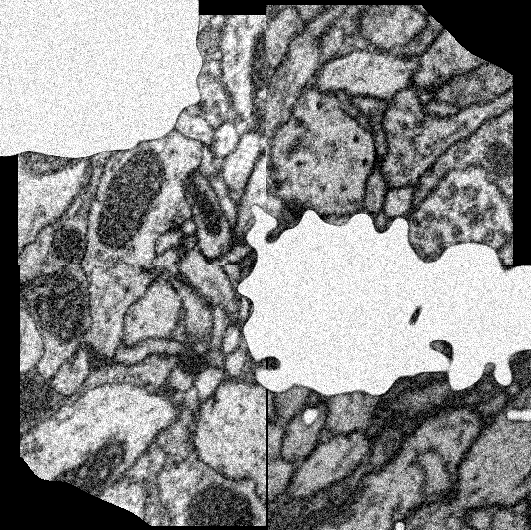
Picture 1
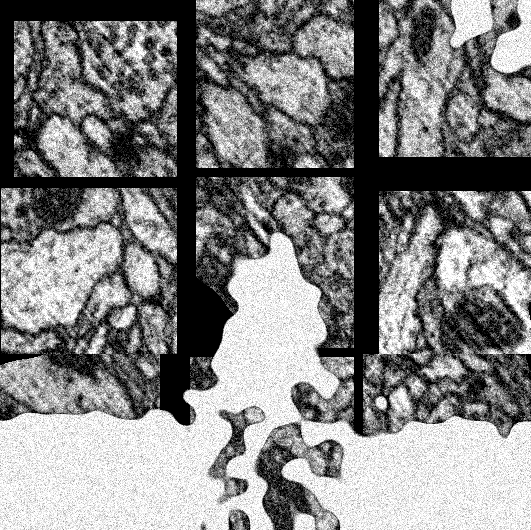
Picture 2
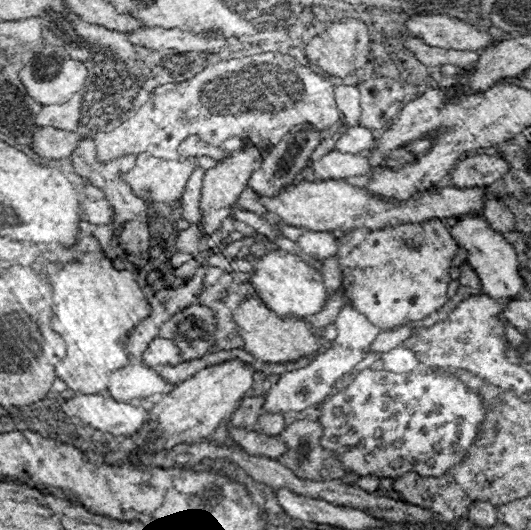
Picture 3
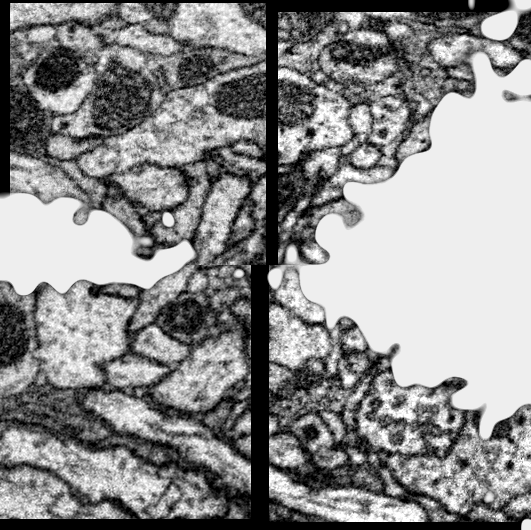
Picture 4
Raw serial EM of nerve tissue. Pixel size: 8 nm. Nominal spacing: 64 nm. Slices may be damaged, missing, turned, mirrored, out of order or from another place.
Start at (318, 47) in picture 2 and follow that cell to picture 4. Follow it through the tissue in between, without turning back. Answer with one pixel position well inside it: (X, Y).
(289, 343)

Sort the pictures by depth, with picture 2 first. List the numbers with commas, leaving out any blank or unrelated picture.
2, 3, 1, 4

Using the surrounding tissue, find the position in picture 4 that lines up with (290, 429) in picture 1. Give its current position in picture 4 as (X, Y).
(123, 358)

